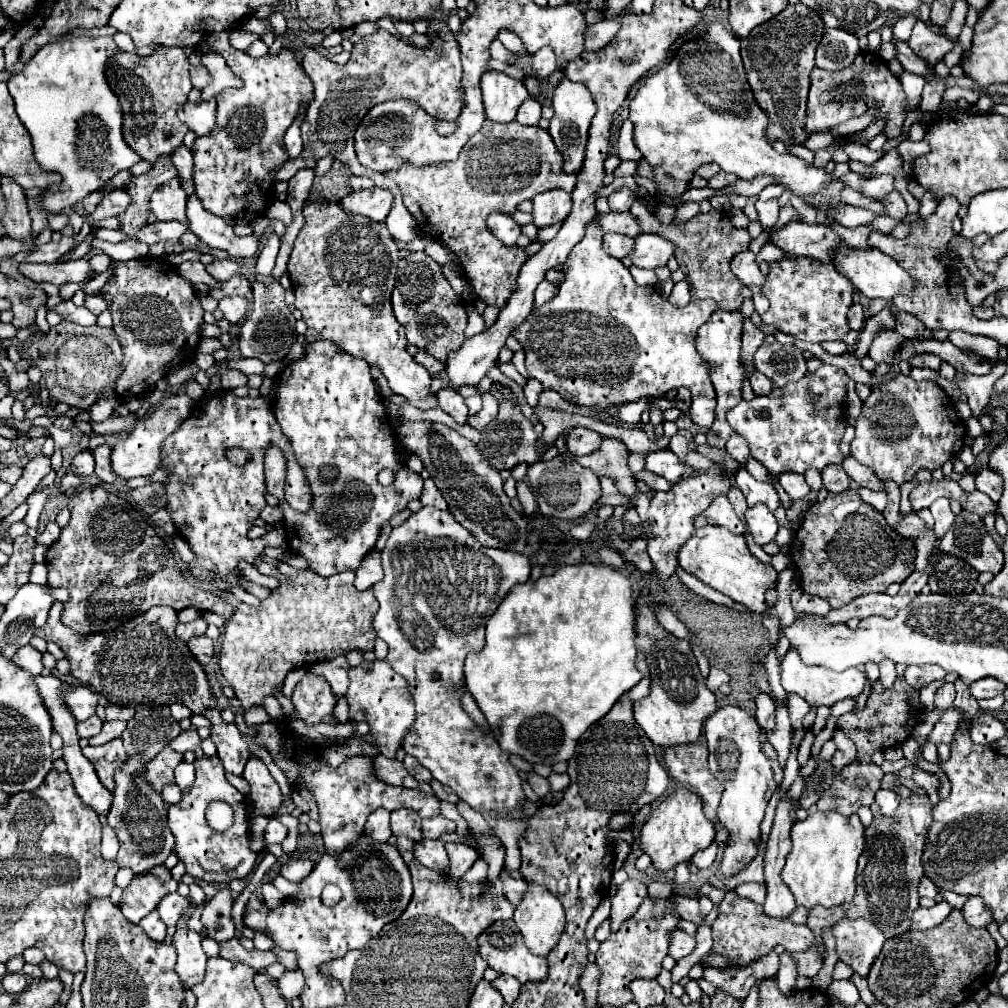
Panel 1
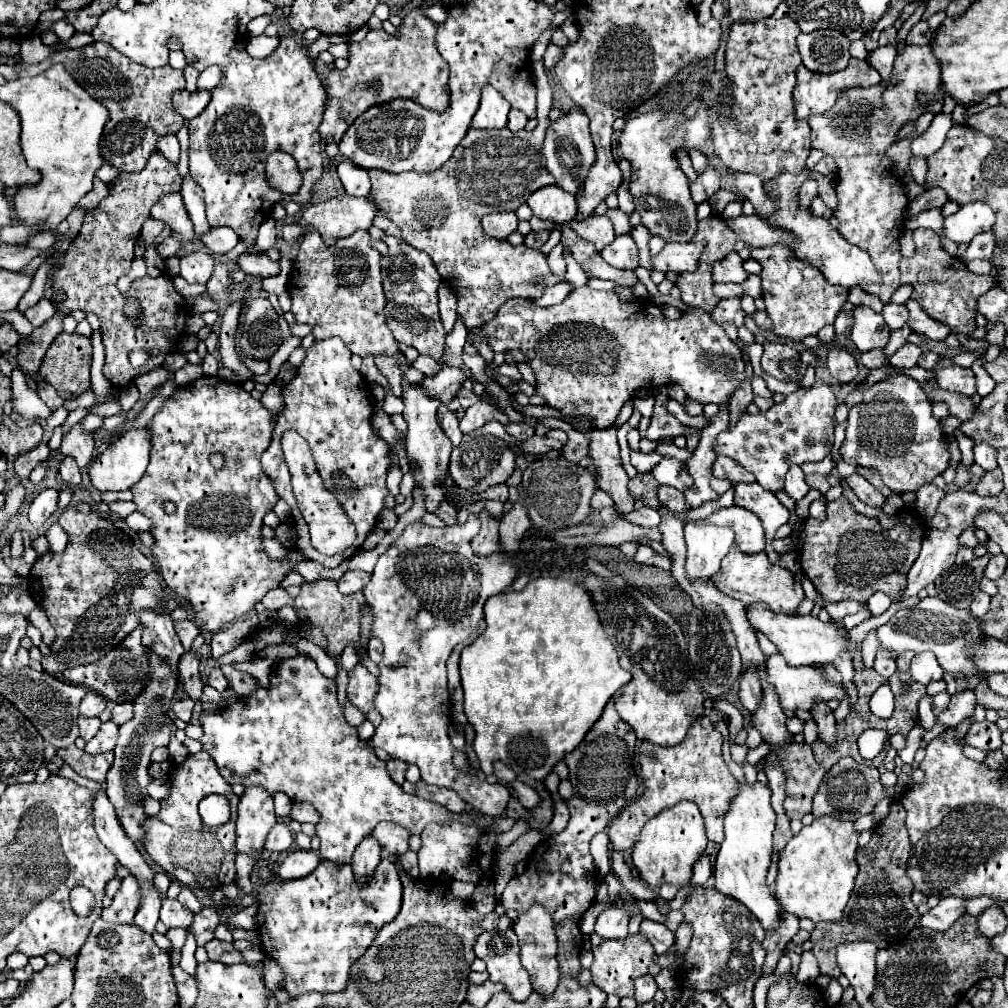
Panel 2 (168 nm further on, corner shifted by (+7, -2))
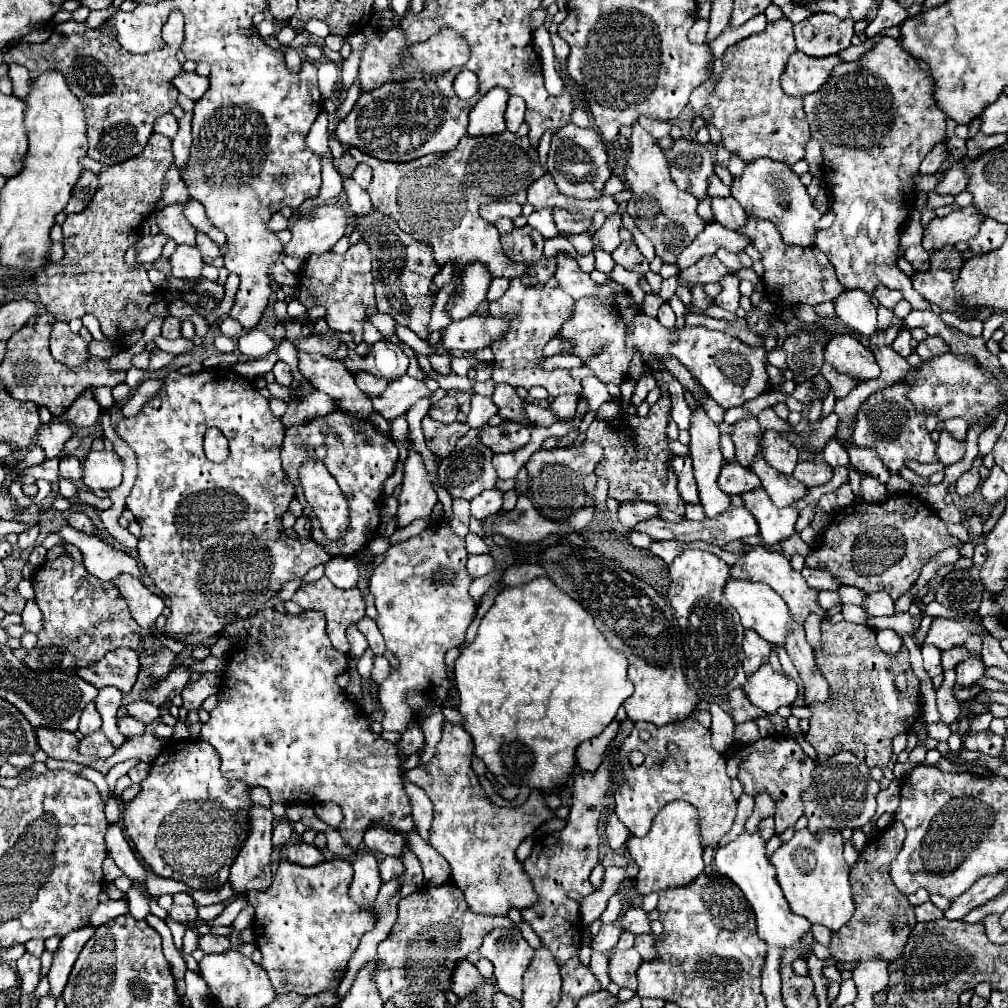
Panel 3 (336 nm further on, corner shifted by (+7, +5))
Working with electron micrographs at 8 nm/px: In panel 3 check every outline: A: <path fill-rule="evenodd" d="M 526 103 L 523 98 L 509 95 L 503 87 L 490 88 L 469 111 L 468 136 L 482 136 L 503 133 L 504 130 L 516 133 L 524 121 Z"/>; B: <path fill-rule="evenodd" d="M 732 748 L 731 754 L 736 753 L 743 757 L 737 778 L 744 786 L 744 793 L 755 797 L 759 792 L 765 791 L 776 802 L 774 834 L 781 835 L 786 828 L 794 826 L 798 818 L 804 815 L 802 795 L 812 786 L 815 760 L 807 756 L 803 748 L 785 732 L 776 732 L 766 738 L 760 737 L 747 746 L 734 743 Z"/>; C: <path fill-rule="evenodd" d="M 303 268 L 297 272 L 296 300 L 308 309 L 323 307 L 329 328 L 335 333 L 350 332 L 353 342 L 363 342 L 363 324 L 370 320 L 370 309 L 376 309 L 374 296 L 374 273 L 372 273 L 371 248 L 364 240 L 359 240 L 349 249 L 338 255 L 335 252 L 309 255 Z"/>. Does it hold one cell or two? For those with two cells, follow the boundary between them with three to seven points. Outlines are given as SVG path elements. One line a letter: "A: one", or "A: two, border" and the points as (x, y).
A: two, border (510, 95), (506, 101), (503, 115), (506, 129)
B: one
C: one

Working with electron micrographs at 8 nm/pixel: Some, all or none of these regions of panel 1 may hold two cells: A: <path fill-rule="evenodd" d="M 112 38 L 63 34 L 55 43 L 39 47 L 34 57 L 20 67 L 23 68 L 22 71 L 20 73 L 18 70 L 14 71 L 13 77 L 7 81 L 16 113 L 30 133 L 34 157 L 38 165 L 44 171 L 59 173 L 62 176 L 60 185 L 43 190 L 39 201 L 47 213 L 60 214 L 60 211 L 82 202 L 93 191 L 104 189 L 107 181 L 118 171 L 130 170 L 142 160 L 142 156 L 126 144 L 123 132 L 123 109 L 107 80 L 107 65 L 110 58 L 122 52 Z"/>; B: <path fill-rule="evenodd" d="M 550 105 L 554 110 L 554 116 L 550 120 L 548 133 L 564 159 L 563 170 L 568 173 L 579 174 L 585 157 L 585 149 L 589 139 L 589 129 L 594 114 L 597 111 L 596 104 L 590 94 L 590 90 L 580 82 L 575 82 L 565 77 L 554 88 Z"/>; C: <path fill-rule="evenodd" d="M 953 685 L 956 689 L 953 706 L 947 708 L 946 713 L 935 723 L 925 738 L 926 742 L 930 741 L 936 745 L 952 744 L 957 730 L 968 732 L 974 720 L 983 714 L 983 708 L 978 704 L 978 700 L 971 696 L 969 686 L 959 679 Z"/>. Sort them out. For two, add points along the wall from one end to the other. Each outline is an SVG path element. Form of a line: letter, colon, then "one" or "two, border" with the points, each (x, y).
A: one
B: one
C: two, border (953, 705), (958, 711), (958, 729)

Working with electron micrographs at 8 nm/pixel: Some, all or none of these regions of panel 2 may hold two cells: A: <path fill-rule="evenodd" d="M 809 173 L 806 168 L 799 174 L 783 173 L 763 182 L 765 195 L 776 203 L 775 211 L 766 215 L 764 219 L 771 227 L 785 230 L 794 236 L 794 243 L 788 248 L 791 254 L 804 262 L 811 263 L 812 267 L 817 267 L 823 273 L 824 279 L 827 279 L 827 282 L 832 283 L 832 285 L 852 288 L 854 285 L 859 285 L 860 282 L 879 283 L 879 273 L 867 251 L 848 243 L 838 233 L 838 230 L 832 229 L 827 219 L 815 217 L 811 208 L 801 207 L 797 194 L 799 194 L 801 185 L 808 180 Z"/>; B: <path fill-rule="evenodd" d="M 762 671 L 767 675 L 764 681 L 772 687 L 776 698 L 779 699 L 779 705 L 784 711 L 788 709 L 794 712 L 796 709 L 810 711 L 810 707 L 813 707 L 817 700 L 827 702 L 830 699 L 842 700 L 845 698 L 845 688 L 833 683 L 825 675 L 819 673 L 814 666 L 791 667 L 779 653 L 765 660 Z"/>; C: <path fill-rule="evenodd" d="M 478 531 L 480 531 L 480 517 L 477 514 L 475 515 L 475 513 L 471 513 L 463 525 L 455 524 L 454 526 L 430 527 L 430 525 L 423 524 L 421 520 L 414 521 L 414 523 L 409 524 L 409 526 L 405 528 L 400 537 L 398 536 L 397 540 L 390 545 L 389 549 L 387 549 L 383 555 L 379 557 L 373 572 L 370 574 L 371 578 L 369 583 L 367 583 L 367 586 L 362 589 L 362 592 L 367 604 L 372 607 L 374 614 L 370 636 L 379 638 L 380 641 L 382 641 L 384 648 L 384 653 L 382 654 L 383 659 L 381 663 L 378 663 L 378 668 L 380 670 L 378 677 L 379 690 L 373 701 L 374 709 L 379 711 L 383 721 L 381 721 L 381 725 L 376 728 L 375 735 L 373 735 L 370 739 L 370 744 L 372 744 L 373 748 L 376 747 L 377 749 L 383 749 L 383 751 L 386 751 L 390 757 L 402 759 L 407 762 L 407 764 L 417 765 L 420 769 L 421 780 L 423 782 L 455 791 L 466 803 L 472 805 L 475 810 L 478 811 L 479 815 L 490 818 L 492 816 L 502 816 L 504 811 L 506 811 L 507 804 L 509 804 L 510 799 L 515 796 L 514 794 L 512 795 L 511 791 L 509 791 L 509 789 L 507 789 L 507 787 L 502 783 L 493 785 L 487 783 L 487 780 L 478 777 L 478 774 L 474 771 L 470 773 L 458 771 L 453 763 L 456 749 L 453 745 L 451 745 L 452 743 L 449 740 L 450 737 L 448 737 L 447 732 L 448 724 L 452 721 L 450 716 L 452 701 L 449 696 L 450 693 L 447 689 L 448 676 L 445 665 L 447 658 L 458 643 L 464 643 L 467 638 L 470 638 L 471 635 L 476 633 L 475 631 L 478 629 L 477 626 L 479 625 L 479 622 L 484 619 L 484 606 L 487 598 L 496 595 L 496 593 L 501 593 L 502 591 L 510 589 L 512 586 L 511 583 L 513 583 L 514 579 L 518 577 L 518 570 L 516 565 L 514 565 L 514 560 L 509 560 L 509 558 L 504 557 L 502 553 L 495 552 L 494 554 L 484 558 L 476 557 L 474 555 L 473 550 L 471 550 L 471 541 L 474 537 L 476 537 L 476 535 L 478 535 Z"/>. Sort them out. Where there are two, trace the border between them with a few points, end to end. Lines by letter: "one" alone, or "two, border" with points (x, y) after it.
A: one
B: one
C: one

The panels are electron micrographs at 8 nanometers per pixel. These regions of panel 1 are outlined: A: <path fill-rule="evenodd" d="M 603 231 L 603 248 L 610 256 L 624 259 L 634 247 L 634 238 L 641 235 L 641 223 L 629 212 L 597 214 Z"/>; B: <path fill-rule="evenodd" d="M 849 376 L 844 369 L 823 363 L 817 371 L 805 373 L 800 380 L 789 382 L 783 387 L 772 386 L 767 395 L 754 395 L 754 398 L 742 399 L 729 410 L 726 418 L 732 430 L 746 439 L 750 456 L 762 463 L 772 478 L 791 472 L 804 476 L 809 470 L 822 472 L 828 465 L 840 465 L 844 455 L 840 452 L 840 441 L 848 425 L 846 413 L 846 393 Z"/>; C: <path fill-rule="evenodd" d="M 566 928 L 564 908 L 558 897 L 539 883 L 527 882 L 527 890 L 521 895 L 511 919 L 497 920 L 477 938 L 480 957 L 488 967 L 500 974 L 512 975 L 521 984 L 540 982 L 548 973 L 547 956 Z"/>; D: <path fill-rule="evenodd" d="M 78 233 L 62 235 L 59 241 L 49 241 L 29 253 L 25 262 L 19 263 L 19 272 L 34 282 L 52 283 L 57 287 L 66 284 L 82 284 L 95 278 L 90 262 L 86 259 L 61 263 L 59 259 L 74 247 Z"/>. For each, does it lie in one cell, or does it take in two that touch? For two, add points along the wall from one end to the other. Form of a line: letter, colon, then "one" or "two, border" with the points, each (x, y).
A: two, border (603, 234), (609, 231), (619, 232), (633, 238)
B: one
C: two, border (511, 918), (524, 944), (532, 952), (546, 957)
D: two, border (59, 261), (42, 262), (25, 262)

